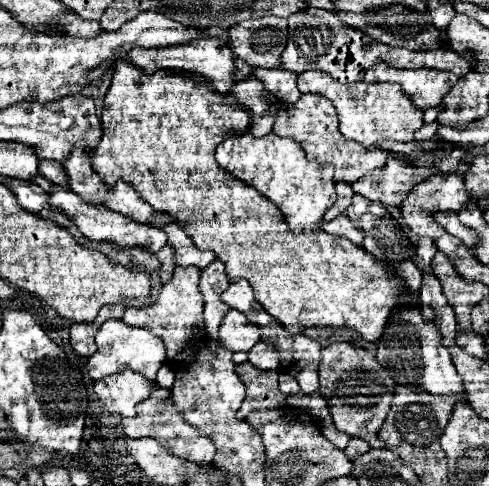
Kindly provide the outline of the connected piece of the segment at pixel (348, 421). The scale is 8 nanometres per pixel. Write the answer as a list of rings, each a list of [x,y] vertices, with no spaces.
[[[332,396],[328,400],[328,408],[334,420],[334,426],[351,437],[366,440],[371,448],[385,448],[385,442],[378,438],[384,420],[390,410],[392,400],[382,400],[378,406],[370,408],[351,407],[340,400],[340,396]]]

